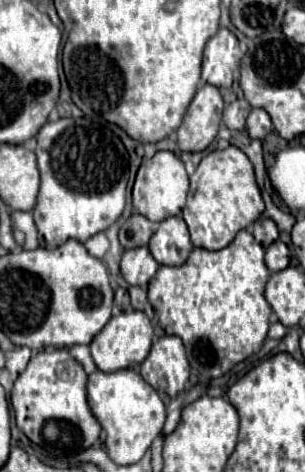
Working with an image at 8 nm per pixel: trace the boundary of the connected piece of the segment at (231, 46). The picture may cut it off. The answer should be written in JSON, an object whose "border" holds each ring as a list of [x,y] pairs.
{"border":[[[219,29],[219,33],[205,45],[201,79],[219,89],[229,89],[235,71],[239,69],[241,57],[243,53],[239,49],[237,37],[229,29]]]}

